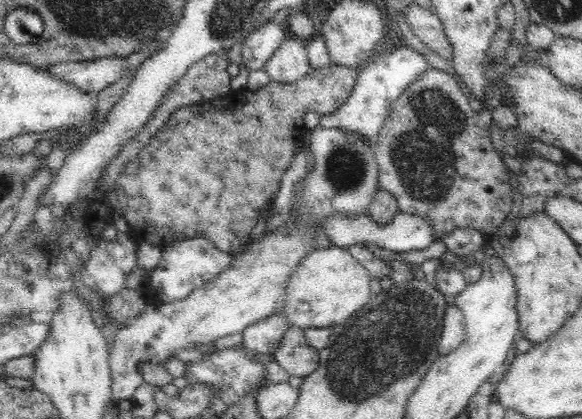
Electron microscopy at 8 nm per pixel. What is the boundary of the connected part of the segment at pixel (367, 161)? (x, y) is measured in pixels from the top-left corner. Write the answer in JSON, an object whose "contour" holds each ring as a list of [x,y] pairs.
{"contour":[[[317,126],[312,130],[312,133],[309,135],[309,145],[308,150],[311,158],[310,166],[311,168],[308,170],[308,173],[302,179],[302,183],[298,188],[298,193],[295,192],[294,199],[292,200],[290,209],[288,210],[290,223],[285,227],[277,227],[273,231],[267,230],[261,237],[257,240],[253,240],[251,243],[246,245],[246,249],[244,251],[239,251],[238,253],[233,255],[231,262],[227,265],[226,269],[223,269],[213,280],[207,282],[207,284],[201,285],[197,290],[193,290],[191,294],[185,298],[185,300],[177,300],[177,302],[171,302],[171,304],[147,304],[147,306],[140,312],[139,315],[134,317],[128,324],[125,324],[121,327],[121,329],[116,330],[116,339],[114,343],[108,344],[108,354],[110,361],[110,370],[112,377],[112,398],[117,402],[123,400],[131,400],[135,391],[141,384],[143,384],[143,379],[141,379],[141,373],[139,373],[139,363],[147,362],[151,364],[165,364],[169,359],[175,359],[173,353],[177,351],[177,349],[182,348],[192,348],[192,345],[196,342],[212,345],[212,340],[219,338],[219,336],[227,336],[227,334],[233,334],[234,332],[242,332],[243,329],[247,328],[250,324],[255,322],[259,322],[259,320],[263,320],[272,314],[277,312],[281,312],[282,308],[285,306],[285,296],[287,292],[287,286],[289,286],[289,276],[293,274],[293,270],[301,264],[301,260],[305,258],[305,256],[309,256],[311,252],[315,252],[317,250],[317,240],[321,238],[321,236],[325,236],[325,222],[331,218],[331,216],[336,216],[336,218],[346,218],[347,220],[351,220],[351,218],[357,218],[357,216],[370,216],[369,208],[371,208],[371,202],[373,202],[373,198],[375,198],[375,194],[377,194],[377,190],[379,190],[380,186],[378,183],[379,176],[379,167],[377,164],[376,153],[374,152],[374,144],[370,142],[365,135],[357,135],[357,133],[353,133],[353,131],[347,131],[347,129],[322,129]]]}

